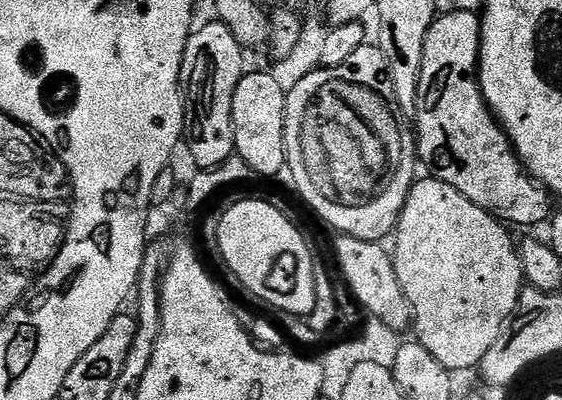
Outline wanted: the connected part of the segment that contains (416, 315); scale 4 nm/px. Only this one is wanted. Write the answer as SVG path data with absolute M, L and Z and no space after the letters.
M436 178L428 179L418 179L409 190L391 240L391 255L399 286L403 286L407 302L411 302L411 328L417 331L416 339L427 346L450 373L458 374L480 365L487 350L491 350L517 311L523 291L521 253L515 240L513 244L510 229L496 216L475 206L475 202L459 194L455 186L447 186L447 182Z

